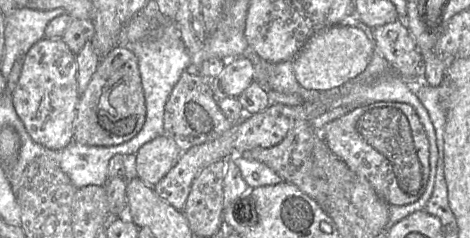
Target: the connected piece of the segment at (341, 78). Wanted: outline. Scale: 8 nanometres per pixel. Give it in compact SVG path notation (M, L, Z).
M357 20L313 34L294 58L293 72L299 84L316 91L338 90L344 84L350 84L365 70L376 51L371 30Z

